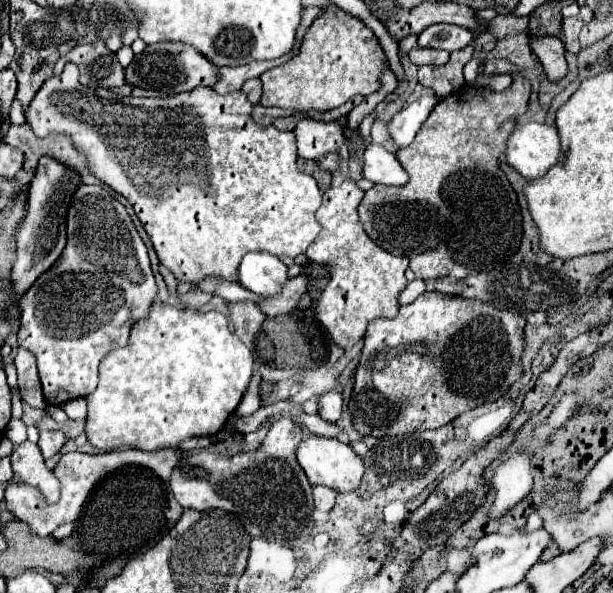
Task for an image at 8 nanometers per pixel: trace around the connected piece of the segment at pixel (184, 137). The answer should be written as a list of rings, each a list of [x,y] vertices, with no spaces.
[[[67,64],[61,76],[51,76],[35,94],[35,98],[29,102],[27,110],[25,110],[25,118],[27,124],[33,128],[33,132],[37,136],[49,136],[49,134],[69,134],[75,142],[75,146],[83,152],[87,152],[89,158],[89,168],[91,172],[105,184],[109,184],[115,192],[119,192],[121,196],[125,196],[129,200],[129,204],[133,206],[137,218],[141,220],[145,232],[149,234],[149,240],[153,242],[153,248],[159,256],[159,262],[169,268],[177,282],[187,282],[191,286],[197,286],[201,280],[205,280],[207,276],[213,278],[223,278],[229,282],[237,282],[237,266],[241,264],[241,258],[247,252],[269,252],[277,258],[281,256],[289,256],[295,258],[299,254],[303,254],[307,250],[307,246],[317,238],[317,234],[321,232],[321,224],[315,220],[315,212],[321,206],[321,190],[317,186],[317,182],[313,180],[313,176],[299,172],[297,168],[297,146],[295,146],[295,136],[293,132],[281,132],[275,126],[257,126],[251,118],[251,102],[247,100],[247,96],[243,92],[231,92],[231,94],[217,94],[213,88],[195,88],[193,92],[183,92],[177,96],[169,96],[169,98],[131,98],[131,100],[123,100],[117,102],[113,98],[111,90],[103,90],[103,94],[99,90],[87,88],[83,84],[79,84],[79,68],[75,64]]]

